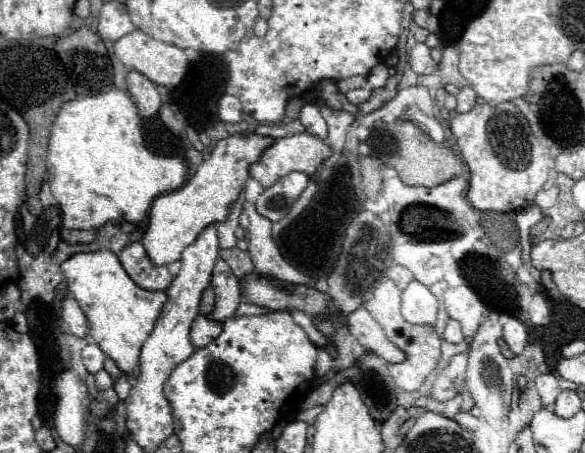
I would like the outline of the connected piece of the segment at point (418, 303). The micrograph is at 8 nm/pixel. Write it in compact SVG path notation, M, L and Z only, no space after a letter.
M413 280L403 290L401 312L407 322L413 324L431 324L435 328L437 322L437 299L425 284Z

